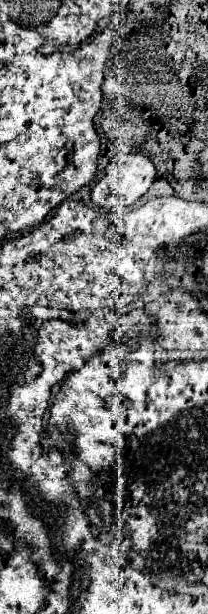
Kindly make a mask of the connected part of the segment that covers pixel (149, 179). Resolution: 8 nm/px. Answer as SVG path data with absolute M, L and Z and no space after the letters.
M118 154L102 178L92 184L90 198L96 206L122 210L148 192L156 178L154 164L142 154Z

